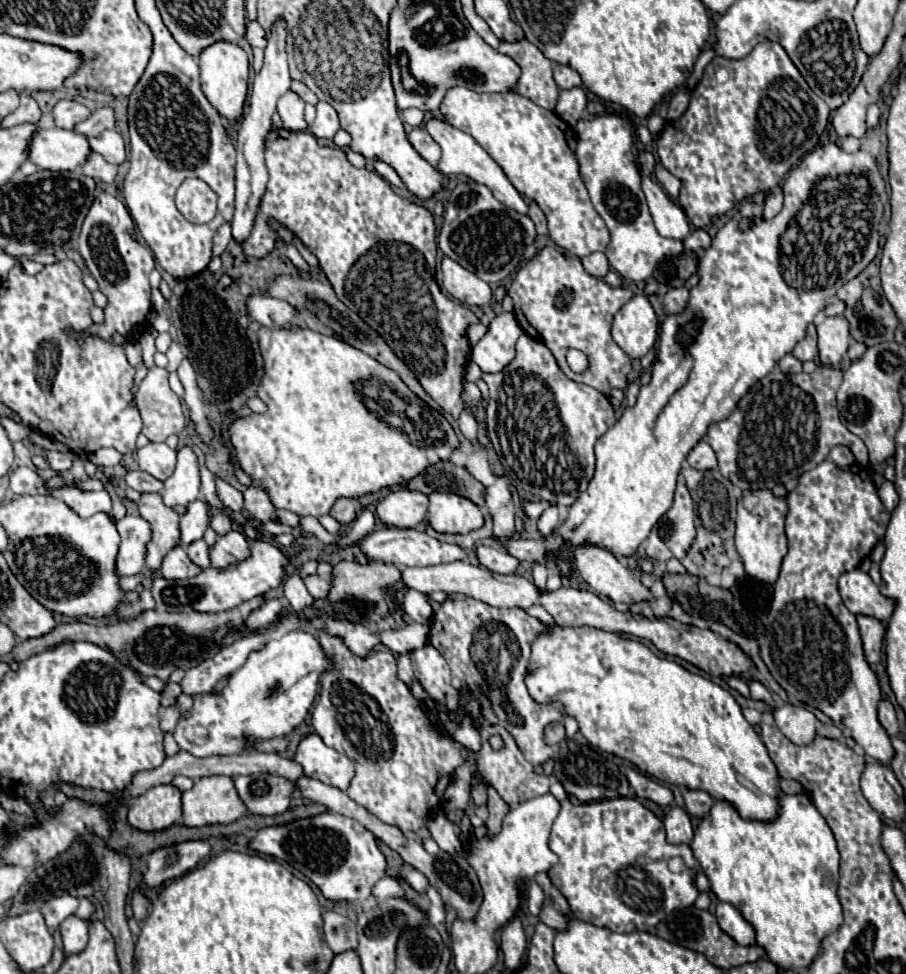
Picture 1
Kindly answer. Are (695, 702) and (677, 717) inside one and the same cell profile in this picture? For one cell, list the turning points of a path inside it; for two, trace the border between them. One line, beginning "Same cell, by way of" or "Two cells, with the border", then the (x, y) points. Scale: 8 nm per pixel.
Same cell, by way of (688, 713)

